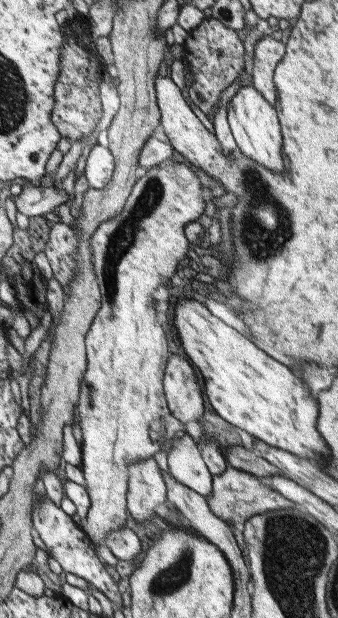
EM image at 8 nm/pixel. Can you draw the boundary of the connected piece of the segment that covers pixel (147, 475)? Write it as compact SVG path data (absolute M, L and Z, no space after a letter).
M152 458L131 463L128 468L128 514L143 523L157 516L155 508L167 503L167 488L159 466Z

